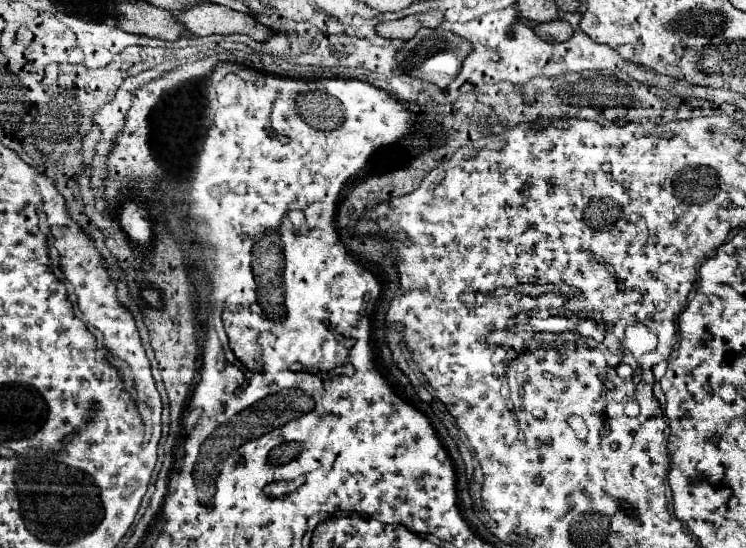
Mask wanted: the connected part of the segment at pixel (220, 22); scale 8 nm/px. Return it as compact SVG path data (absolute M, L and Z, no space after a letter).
M208 2L196 4L178 14L178 22L182 22L196 36L246 34L258 42L266 42L274 36L272 28L264 28L264 24L258 24L250 14Z

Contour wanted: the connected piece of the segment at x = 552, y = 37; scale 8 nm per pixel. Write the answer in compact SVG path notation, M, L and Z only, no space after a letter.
M552 20L546 24L538 24L534 28L534 32L546 42L564 42L564 40L572 38L572 34L574 34L572 26L566 20Z

